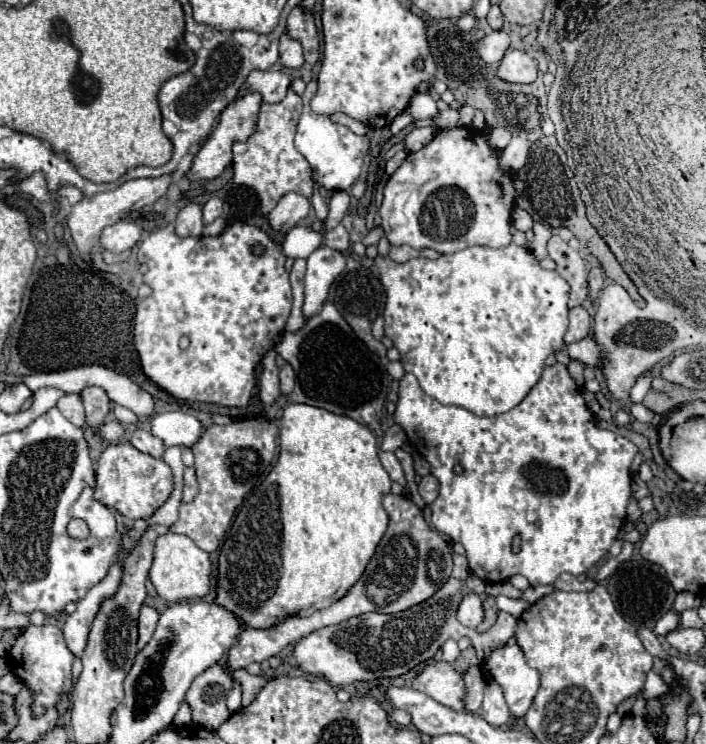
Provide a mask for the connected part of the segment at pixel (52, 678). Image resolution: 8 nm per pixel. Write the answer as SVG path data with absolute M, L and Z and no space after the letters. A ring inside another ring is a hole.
M30 625L16 639L10 651L10 669L26 685L30 685L32 697L34 697L32 709L36 715L42 715L48 707L54 707L60 695L69 694L72 690L72 659L74 655L66 647L62 631L54 625L42 625L42 627Z

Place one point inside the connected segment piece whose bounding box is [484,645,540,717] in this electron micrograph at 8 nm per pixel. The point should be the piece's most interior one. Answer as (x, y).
(507, 665)

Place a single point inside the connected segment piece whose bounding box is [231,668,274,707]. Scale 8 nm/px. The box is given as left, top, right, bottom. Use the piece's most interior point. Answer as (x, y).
(249, 684)

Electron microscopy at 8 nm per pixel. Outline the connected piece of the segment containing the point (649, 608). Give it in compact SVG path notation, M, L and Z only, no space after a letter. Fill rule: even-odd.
M630 559L622 563L608 579L608 593L612 595L612 601L624 619L628 619L638 629L650 629L650 631L654 629L656 621L666 611L670 611L676 597L676 591L668 581L666 571L660 565L654 565L644 559Z

